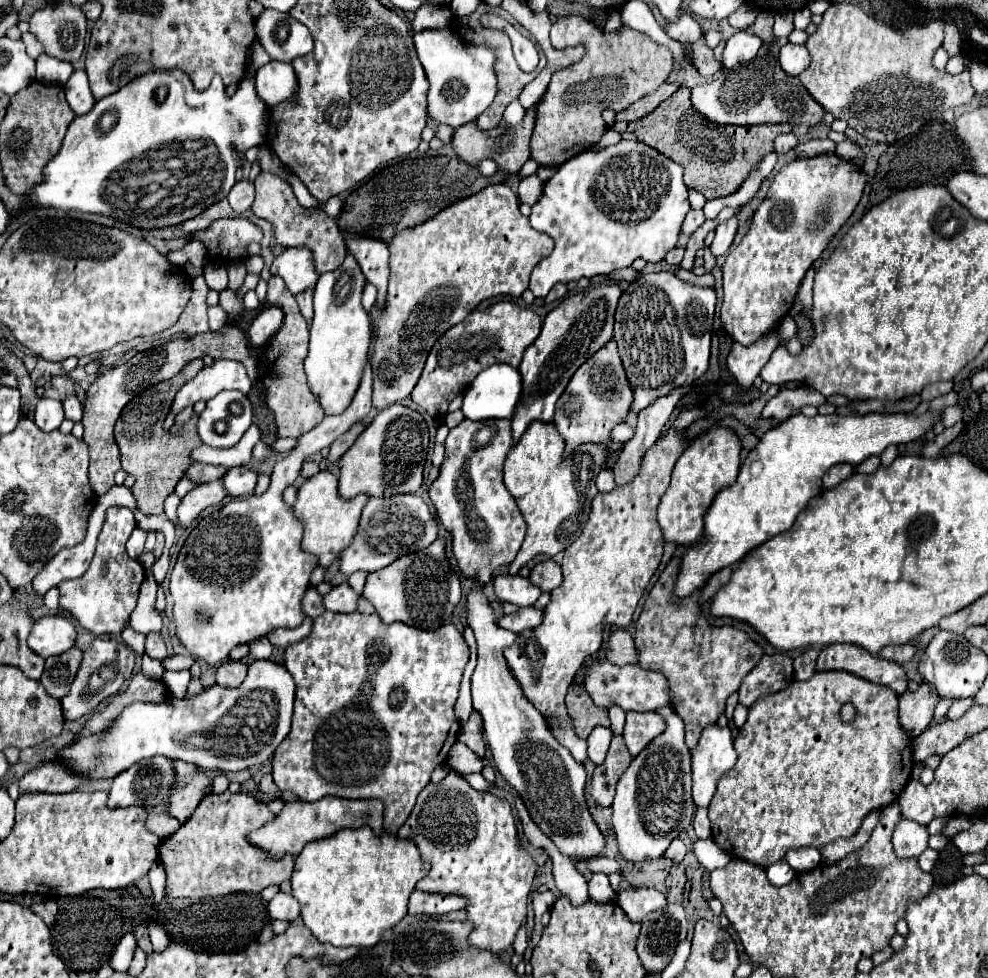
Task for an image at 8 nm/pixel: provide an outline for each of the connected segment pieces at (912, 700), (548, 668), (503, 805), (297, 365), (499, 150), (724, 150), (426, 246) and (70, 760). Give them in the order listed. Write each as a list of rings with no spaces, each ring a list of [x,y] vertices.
[[[921,684],[915,692],[903,692],[899,696],[899,718],[905,728],[909,728],[911,736],[917,738],[933,720],[933,710],[941,702],[941,696],[933,696],[933,688],[929,684]]]
[[[669,428],[667,434],[647,450],[641,472],[629,486],[617,486],[613,492],[593,498],[583,534],[565,550],[561,562],[563,584],[551,592],[543,622],[521,633],[528,635],[527,640],[517,640],[513,648],[503,652],[523,694],[543,716],[557,720],[549,722],[551,732],[581,764],[587,760],[587,742],[573,734],[565,710],[565,692],[583,660],[601,648],[603,626],[617,624],[619,628],[627,628],[631,624],[637,602],[659,568],[665,540],[657,524],[657,504],[669,486],[677,458],[687,446],[689,438],[685,430]]]
[[[449,772],[447,778],[439,784],[429,782],[421,790],[417,804],[409,814],[409,820],[399,828],[397,836],[413,840],[421,852],[421,858],[425,858],[425,862],[431,866],[431,872],[417,884],[417,890],[439,892],[445,896],[465,896],[469,900],[469,904],[465,906],[467,922],[475,926],[469,934],[469,946],[477,950],[489,950],[495,956],[503,956],[513,946],[517,930],[527,920],[529,892],[537,872],[537,862],[531,858],[531,854],[523,848],[519,840],[519,832],[509,802],[489,792],[477,792],[461,774]]]
[[[273,274],[269,278],[269,290],[265,298],[271,306],[279,306],[285,312],[285,320],[281,330],[271,338],[267,352],[263,354],[259,362],[259,378],[267,390],[267,406],[273,410],[275,420],[277,420],[277,434],[279,436],[303,436],[305,432],[313,430],[323,418],[325,412],[321,404],[315,400],[313,392],[309,392],[307,376],[305,376],[305,356],[307,356],[307,346],[309,346],[309,328],[305,318],[299,312],[299,306],[295,302],[295,296],[287,290],[285,282]]]
[[[535,106],[527,110],[523,122],[517,128],[497,126],[495,130],[483,132],[473,122],[471,124],[465,124],[465,126],[461,126],[461,128],[455,130],[453,140],[451,140],[451,146],[455,148],[457,158],[463,160],[463,162],[467,162],[467,164],[471,164],[471,166],[479,166],[481,160],[493,158],[503,172],[515,174],[529,160],[529,138],[531,138],[531,132],[533,132],[533,124],[535,124]]]
[[[681,86],[671,98],[667,98],[659,108],[655,108],[649,116],[637,122],[619,122],[613,130],[633,132],[641,142],[659,150],[673,162],[683,166],[683,178],[689,188],[701,190],[705,198],[723,198],[731,196],[741,188],[741,182],[757,168],[761,156],[775,152],[775,138],[779,134],[789,134],[791,124],[775,124],[775,126],[753,126],[751,138],[745,128],[737,126],[715,126],[711,122],[703,122],[703,116],[695,112],[689,100],[689,88]]]
[[[507,184],[487,186],[481,192],[441,210],[429,222],[415,226],[413,230],[399,232],[389,242],[391,278],[385,312],[379,316],[375,306],[371,310],[371,316],[377,324],[377,342],[373,354],[373,406],[383,410],[407,398],[421,376],[427,352],[437,338],[451,326],[463,322],[479,302],[501,294],[515,298],[521,296],[529,286],[533,268],[541,262],[541,258],[549,256],[551,250],[553,238],[531,228],[529,220],[519,212],[517,194]]]
[[[253,660],[247,666],[249,666],[247,678],[239,688],[225,688],[215,684],[189,700],[171,696],[163,704],[133,702],[105,732],[91,738],[83,738],[73,746],[63,748],[59,752],[59,758],[89,778],[115,778],[119,772],[127,770],[137,760],[151,758],[157,754],[171,760],[185,760],[197,764],[203,770],[223,770],[223,772],[237,772],[263,764],[273,756],[275,748],[289,734],[293,700],[295,700],[295,682],[283,664],[277,664],[273,660]]]

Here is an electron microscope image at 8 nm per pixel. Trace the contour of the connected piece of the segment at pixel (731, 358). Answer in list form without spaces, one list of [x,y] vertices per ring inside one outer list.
[[[775,330],[751,346],[741,346],[733,342],[731,352],[727,356],[727,366],[743,388],[749,388],[753,384],[753,380],[757,378],[761,368],[767,364],[767,360],[771,358],[771,352],[777,346],[779,346],[779,340]]]

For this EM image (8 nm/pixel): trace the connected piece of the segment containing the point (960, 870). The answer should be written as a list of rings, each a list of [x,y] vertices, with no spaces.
[[[949,842],[947,848],[941,852],[941,858],[933,870],[933,878],[937,886],[949,886],[957,882],[957,878],[961,880],[963,876],[965,876],[963,854],[959,852],[959,848],[953,842]]]

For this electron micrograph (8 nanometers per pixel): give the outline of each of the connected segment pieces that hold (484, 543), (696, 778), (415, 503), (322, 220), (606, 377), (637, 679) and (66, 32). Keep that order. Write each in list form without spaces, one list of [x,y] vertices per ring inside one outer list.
[[[463,420],[445,440],[445,460],[437,480],[429,488],[429,498],[437,508],[439,522],[451,534],[453,556],[459,570],[481,584],[487,584],[493,572],[509,566],[523,542],[527,524],[503,484],[503,462],[513,450],[509,420]]]
[[[709,726],[703,730],[693,756],[693,802],[707,808],[717,792],[719,780],[733,770],[737,754],[729,728]]]
[[[417,494],[371,498],[363,510],[361,524],[353,544],[341,554],[339,570],[343,574],[353,574],[357,570],[377,572],[409,552],[427,548],[437,536],[439,536],[439,522]]]
[[[261,172],[255,178],[255,202],[253,202],[251,210],[257,218],[265,218],[273,224],[275,240],[281,246],[285,246],[285,248],[291,248],[291,246],[309,248],[315,256],[315,266],[317,266],[319,274],[331,272],[343,262],[343,258],[347,254],[347,246],[345,246],[343,236],[337,228],[337,220],[327,216],[323,210],[303,208],[297,202],[293,188],[285,180],[281,180],[279,176],[275,176],[271,172]]]
[[[609,340],[573,374],[571,382],[561,394],[561,400],[557,402],[553,424],[565,440],[565,452],[571,454],[575,446],[583,442],[607,442],[611,428],[625,420],[631,400],[633,394],[621,366],[621,358],[617,354],[617,344],[615,340]]]
[[[593,660],[593,666],[585,674],[585,688],[593,702],[597,706],[609,708],[611,704],[619,704],[625,712],[635,710],[635,712],[647,712],[647,710],[657,710],[663,706],[671,706],[669,700],[669,684],[661,672],[645,670],[641,666],[629,666],[629,668],[617,668],[611,662],[597,662]]]
[[[59,4],[35,10],[29,32],[45,46],[49,56],[75,64],[85,48],[87,24],[83,12],[73,4]]]

